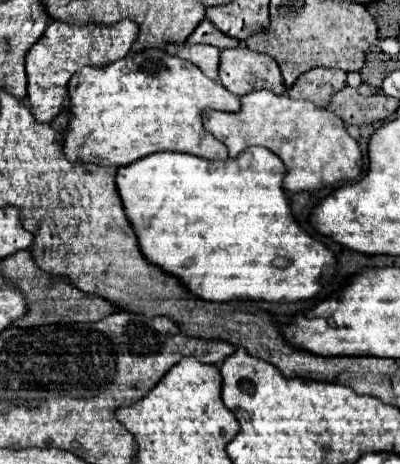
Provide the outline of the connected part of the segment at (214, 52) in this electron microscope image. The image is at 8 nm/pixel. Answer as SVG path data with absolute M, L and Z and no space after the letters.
M168 45L168 51L180 59L186 59L200 67L210 79L218 79L218 63L220 63L220 49L212 45Z

